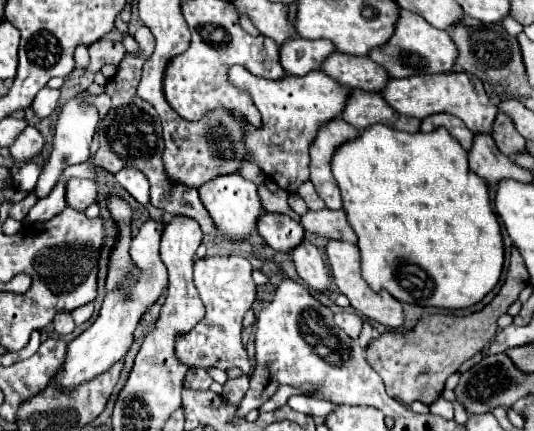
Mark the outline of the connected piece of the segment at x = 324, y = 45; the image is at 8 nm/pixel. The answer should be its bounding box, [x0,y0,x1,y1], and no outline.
[280,40,336,76]

